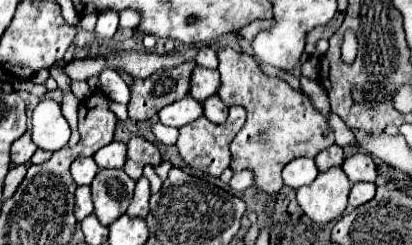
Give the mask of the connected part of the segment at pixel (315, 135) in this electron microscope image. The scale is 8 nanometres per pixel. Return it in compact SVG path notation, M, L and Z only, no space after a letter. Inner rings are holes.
M232 48L218 50L218 72L222 86L218 96L228 106L242 106L248 112L248 120L230 144L234 172L244 168L254 170L256 188L266 194L276 196L282 188L282 168L298 156L316 156L324 148L334 144L334 134L326 126L326 118L312 106L304 92L290 88L282 78L268 76L260 70L256 60L246 52L236 52Z

